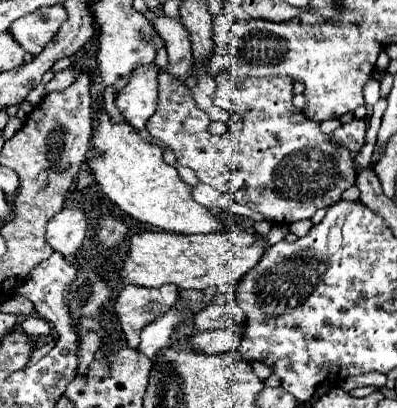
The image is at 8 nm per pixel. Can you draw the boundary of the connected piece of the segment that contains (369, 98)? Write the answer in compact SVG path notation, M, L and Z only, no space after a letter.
M371 74L371 78L369 78L369 80L367 80L367 84L363 86L363 98L365 98L367 108L371 108L371 106L379 100L379 90L381 90L379 80L377 80L377 76L375 76L375 74Z

